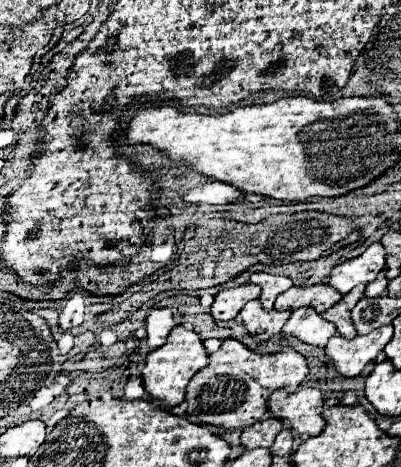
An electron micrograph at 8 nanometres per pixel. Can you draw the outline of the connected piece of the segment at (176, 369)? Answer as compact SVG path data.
M176 325L174 331L168 335L166 343L146 357L146 365L142 369L144 387L150 393L150 397L162 399L168 407L174 407L184 401L186 385L194 377L194 373L198 373L206 365L208 365L208 351L204 349L198 333L188 331L182 325Z

